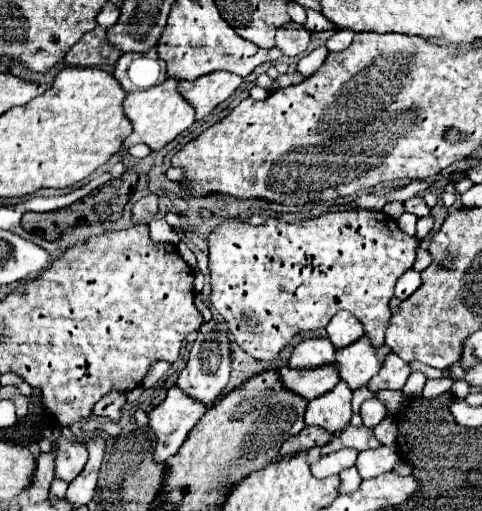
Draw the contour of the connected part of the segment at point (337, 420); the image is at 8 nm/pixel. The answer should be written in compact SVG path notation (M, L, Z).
M339 382L331 392L313 398L305 412L307 426L321 426L331 434L339 434L351 420L351 388Z

